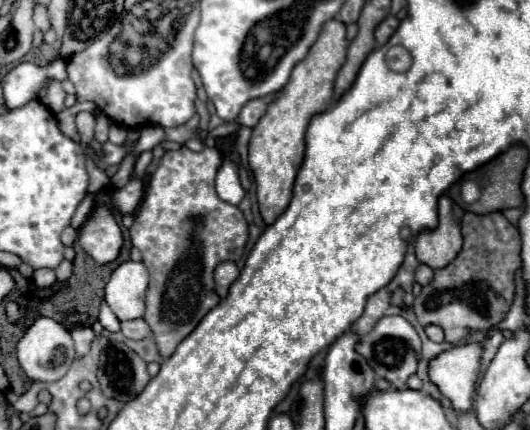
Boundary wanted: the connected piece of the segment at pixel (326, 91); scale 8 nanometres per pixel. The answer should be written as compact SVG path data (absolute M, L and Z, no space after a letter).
M338 19L326 21L308 55L294 67L290 81L276 93L266 113L252 129L248 163L256 179L258 205L266 225L272 223L272 219L276 219L276 215L288 207L288 199L292 199L292 183L296 179L296 171L300 169L300 159L304 159L306 127L314 115L324 113L332 105L334 79L346 61L346 49L346 25Z

